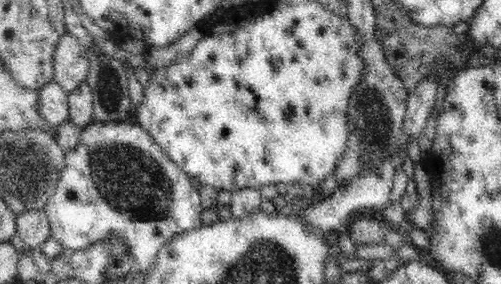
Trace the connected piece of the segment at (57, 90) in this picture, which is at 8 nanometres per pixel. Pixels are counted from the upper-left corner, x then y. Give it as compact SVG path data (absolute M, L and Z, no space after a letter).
M57 81L48 82L38 92L41 114L49 124L58 125L68 120L68 93Z

